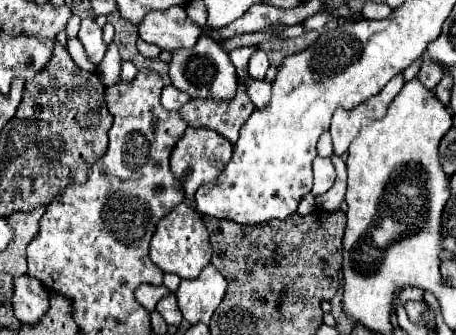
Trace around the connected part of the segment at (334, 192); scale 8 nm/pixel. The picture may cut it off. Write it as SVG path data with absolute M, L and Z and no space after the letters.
M333 154L331 161L336 170L334 185L325 194L315 197L317 206L330 212L340 209L340 205L345 199L348 177L346 163L341 157Z

